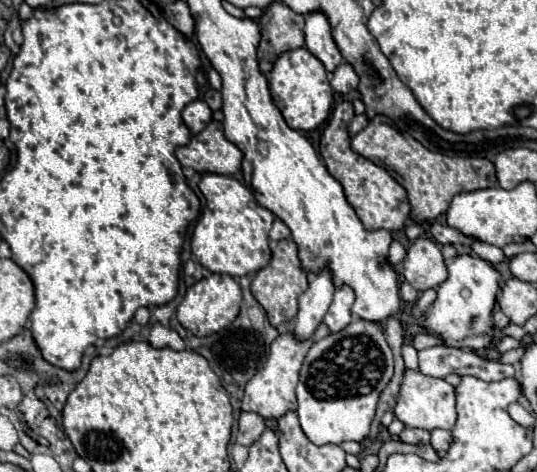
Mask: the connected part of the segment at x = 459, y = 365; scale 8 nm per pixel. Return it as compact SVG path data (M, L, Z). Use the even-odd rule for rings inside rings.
M438 345L418 351L420 373L430 377L446 377L450 373L474 375L482 381L500 381L514 377L512 365L502 365L498 361L488 361L474 351L464 351L448 345Z

